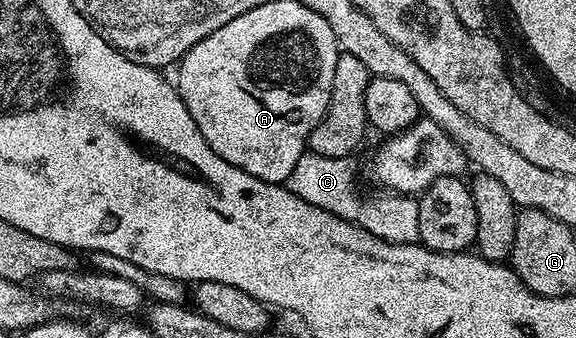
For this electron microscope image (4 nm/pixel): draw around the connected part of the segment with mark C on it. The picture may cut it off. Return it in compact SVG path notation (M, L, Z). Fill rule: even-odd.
M312 152L299 156L295 168L291 168L291 176L284 186L299 200L307 200L307 204L315 204L315 208L323 208L343 220L353 222L359 228L371 232L385 242L395 244L416 243L419 239L419 208L417 198L413 196L387 196L391 198L373 198L364 202L353 191L353 166L349 158L328 158Z

